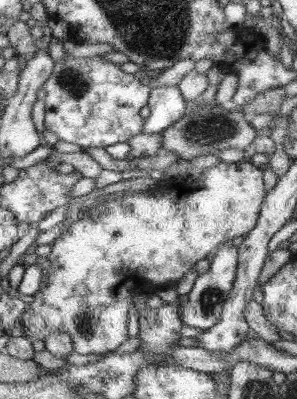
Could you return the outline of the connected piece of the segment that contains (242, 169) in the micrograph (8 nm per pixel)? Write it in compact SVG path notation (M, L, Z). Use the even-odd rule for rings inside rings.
M241 160L237 163L222 161L212 167L203 169L201 173L202 176L196 180L191 180L190 182L185 180L179 182L174 179L169 180L168 183L164 184L162 190L151 190L151 194L144 194L142 192L136 195L124 195L115 199L105 200L87 208L85 213L79 217L79 220L65 228L61 235L58 235L57 239L53 241L53 251L47 255L47 261L49 261L47 285L34 295L33 300L28 303L28 308L18 319L24 327L24 333L44 340L45 337L52 333L64 331L71 337L74 351L81 355L95 354L103 356L110 352L115 352L119 345L129 339L127 332L128 313L132 304L132 297L139 294L139 281L141 281L141 279L147 281L149 285L167 285L171 281L177 282L183 275L187 275L191 269L195 268L195 264L198 261L206 259L207 255L209 255L217 245L235 239L235 237L239 237L239 235L245 236L255 227L263 205L263 200L266 196L265 185L263 184L263 172L261 167L256 168L250 161Z

